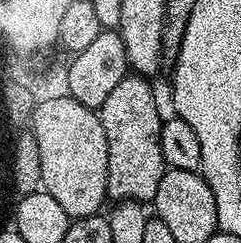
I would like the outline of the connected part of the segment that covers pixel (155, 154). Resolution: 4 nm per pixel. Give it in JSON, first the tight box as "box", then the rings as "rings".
{"box":[97,73,169,205],"rings":[[[128,73],[113,88],[113,93],[109,93],[109,97],[105,97],[105,105],[97,108],[101,129],[105,129],[105,145],[109,153],[107,199],[111,201],[134,201],[144,205],[150,204],[157,193],[157,185],[161,185],[161,177],[169,169],[161,153],[161,129],[164,116],[159,115],[159,103],[155,100],[155,91],[147,83],[150,82],[144,76]]]}

